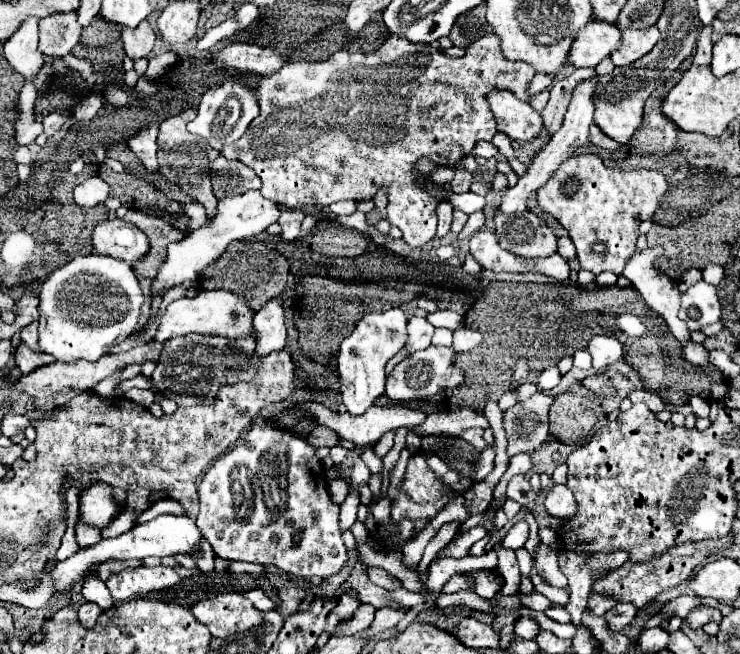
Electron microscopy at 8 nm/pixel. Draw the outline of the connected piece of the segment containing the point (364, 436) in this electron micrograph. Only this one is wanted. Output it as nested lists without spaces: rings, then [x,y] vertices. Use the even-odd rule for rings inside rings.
[[[304,404],[304,410],[312,416],[316,416],[318,424],[322,426],[328,426],[332,428],[342,440],[348,440],[348,442],[354,442],[356,446],[370,446],[370,444],[376,444],[382,434],[386,434],[388,430],[398,430],[398,428],[412,428],[412,426],[418,426],[426,420],[426,414],[420,412],[420,410],[410,410],[410,408],[404,408],[404,406],[392,406],[392,408],[382,408],[382,406],[370,406],[364,414],[360,416],[352,416],[352,414],[336,414],[332,410],[328,410],[326,406],[322,404]]]

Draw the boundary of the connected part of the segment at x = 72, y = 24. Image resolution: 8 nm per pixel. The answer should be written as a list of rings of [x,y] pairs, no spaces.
[[[76,12],[70,14],[54,14],[52,18],[44,18],[38,22],[38,32],[40,32],[40,46],[38,50],[56,60],[62,56],[68,56],[72,48],[80,42],[82,26],[76,20]]]

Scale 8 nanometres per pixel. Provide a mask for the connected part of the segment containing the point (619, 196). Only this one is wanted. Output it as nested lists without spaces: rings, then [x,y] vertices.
[[[578,154],[562,162],[560,168],[550,176],[550,180],[538,190],[538,204],[544,212],[552,214],[570,232],[570,238],[578,250],[578,260],[584,270],[590,270],[594,274],[610,270],[616,276],[620,276],[628,258],[636,250],[636,240],[640,236],[638,226],[646,220],[652,221],[652,214],[664,200],[666,192],[668,192],[668,182],[656,170],[624,172],[616,168],[606,168],[596,154]]]

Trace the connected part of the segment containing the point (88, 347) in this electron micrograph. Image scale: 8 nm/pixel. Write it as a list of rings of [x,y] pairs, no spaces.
[[[100,254],[76,256],[66,266],[54,270],[40,288],[40,348],[60,362],[96,362],[106,354],[110,346],[126,340],[134,332],[140,318],[142,302],[144,296],[140,284],[134,276],[134,270],[126,262]]]

